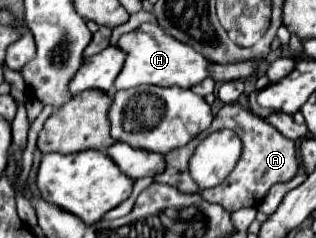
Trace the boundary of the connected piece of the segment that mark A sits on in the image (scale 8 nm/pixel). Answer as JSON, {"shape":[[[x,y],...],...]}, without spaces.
{"shape":[[[238,103],[224,105],[204,135],[208,135],[210,131],[218,131],[218,129],[230,129],[242,139],[242,155],[238,159],[238,167],[234,167],[226,183],[220,183],[218,187],[212,187],[210,191],[200,191],[206,201],[218,203],[228,211],[258,205],[274,183],[288,181],[296,175],[296,169],[298,169],[296,143],[292,139],[282,137],[266,119],[254,115],[248,107],[242,107]]]}

